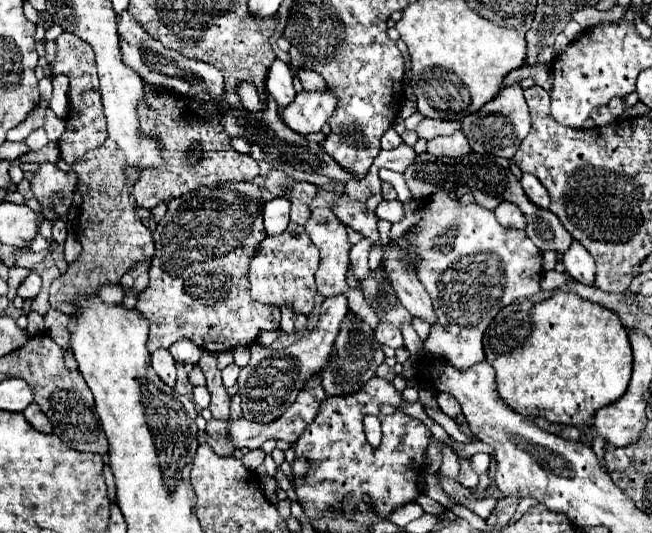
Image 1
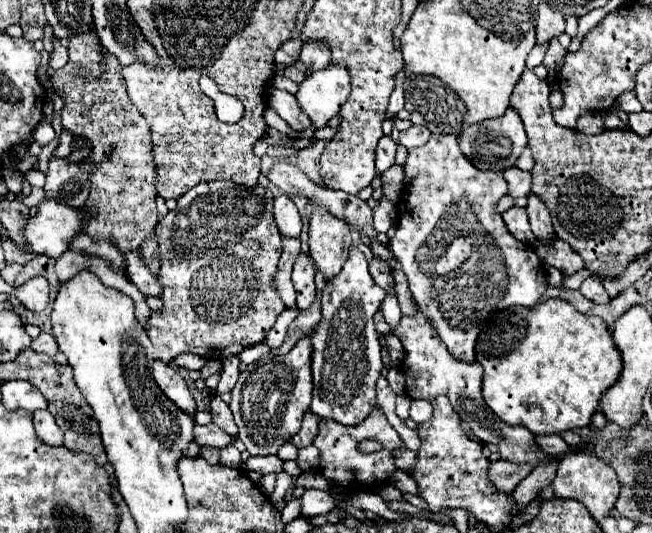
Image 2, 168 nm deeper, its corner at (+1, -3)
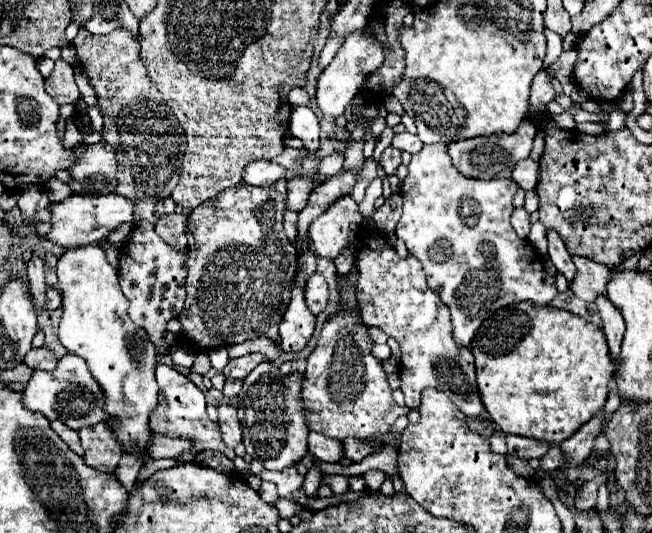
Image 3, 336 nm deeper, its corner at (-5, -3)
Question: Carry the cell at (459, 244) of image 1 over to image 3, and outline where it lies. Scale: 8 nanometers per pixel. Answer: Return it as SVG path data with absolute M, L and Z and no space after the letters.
M447 142L425 144L421 152L413 154L409 164L415 164L415 220L399 220L395 234L407 244L411 256L423 264L429 288L437 292L449 308L455 344L469 348L483 320L503 306L525 300L533 304L549 304L553 300L557 294L553 284L555 278L545 272L535 246L529 240L515 236L515 230L511 228L511 200L517 192L517 184L513 180L479 180L463 176L449 160Z

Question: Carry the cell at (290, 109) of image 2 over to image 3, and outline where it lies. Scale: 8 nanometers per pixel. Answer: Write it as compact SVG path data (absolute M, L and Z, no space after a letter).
M293 106L289 116L289 132L303 140L305 148L315 152L319 148L319 118L309 106Z

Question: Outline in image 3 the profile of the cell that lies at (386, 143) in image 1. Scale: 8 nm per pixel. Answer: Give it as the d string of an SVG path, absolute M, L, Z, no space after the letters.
M387 146L383 156L381 156L381 166L385 168L387 174L395 174L399 164L401 164L401 152L397 148L393 148L393 146Z

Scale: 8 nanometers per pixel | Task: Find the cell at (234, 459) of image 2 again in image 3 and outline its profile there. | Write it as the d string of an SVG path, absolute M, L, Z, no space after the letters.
M157 364L155 376L157 376L157 384L159 384L159 408L155 410L155 416L151 416L151 428L155 428L155 432L159 432L159 434L189 436L191 440L195 440L195 448L187 454L181 454L179 460L191 462L195 458L195 454L203 452L203 450L219 450L227 458L233 460L235 452L223 444L219 426L213 424L205 412L205 394L187 376L183 376L181 372L177 372L171 366Z

